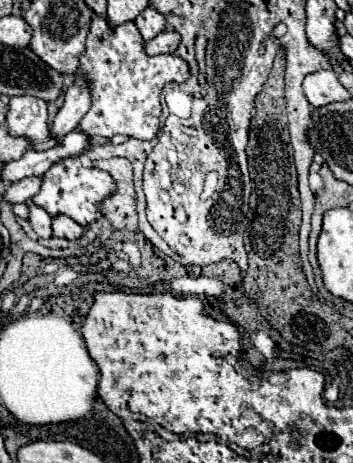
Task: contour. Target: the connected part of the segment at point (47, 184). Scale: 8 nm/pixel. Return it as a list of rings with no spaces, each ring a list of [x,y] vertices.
[[[78,157],[62,161],[60,165],[54,165],[52,169],[48,169],[48,173],[44,173],[42,181],[42,187],[32,201],[51,217],[64,213],[84,227],[100,217],[98,203],[114,191],[114,179],[108,173],[94,167],[84,167]]]

